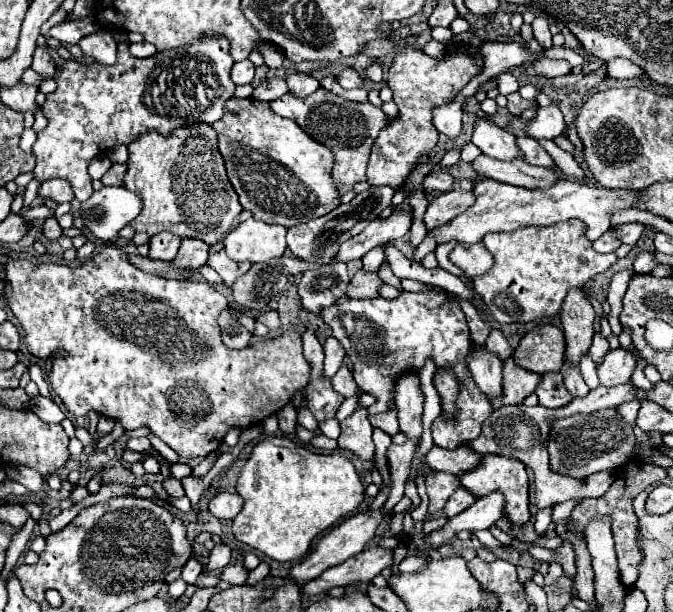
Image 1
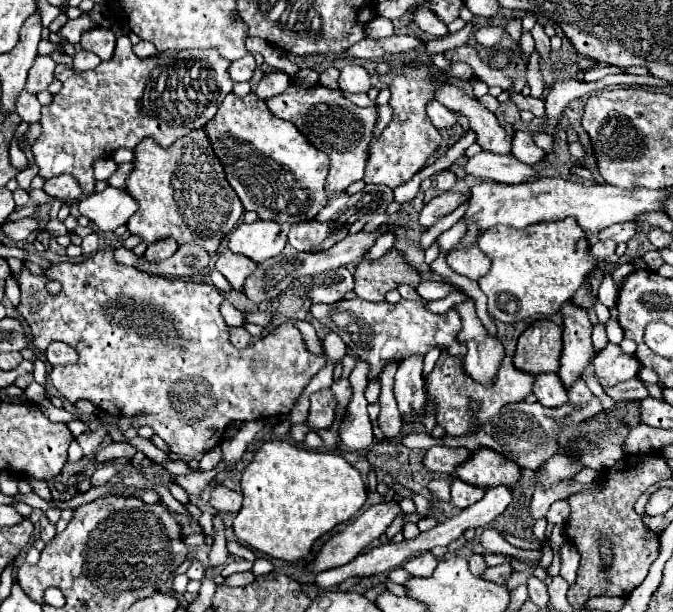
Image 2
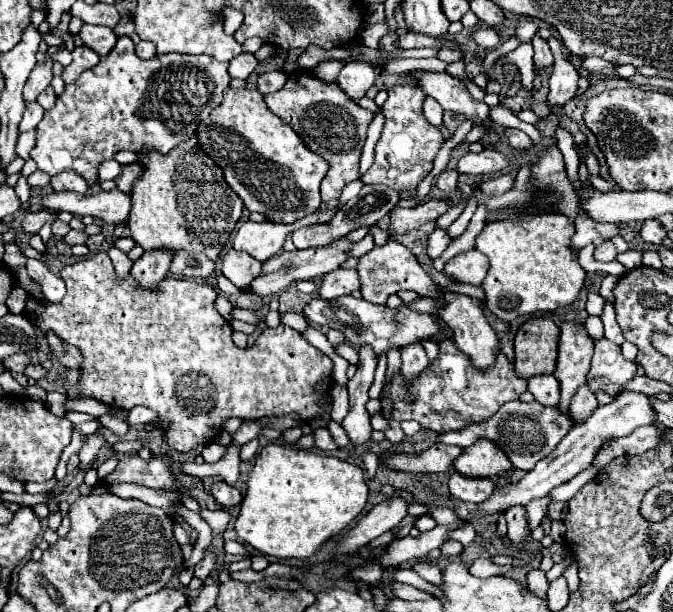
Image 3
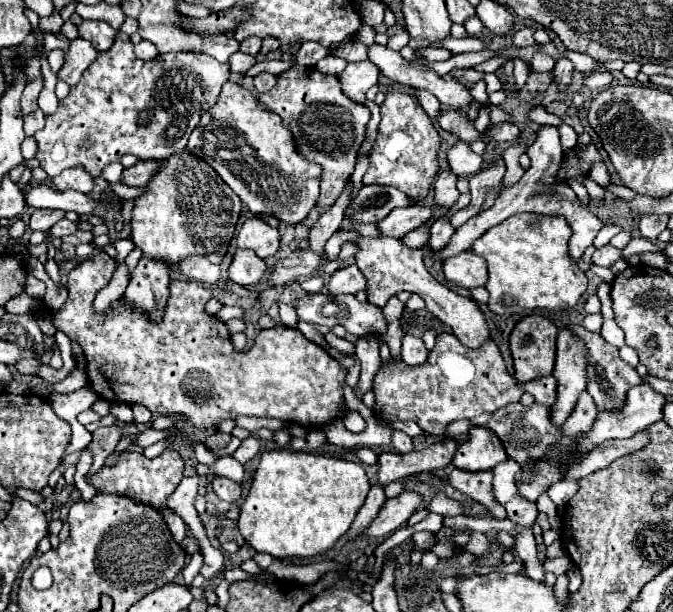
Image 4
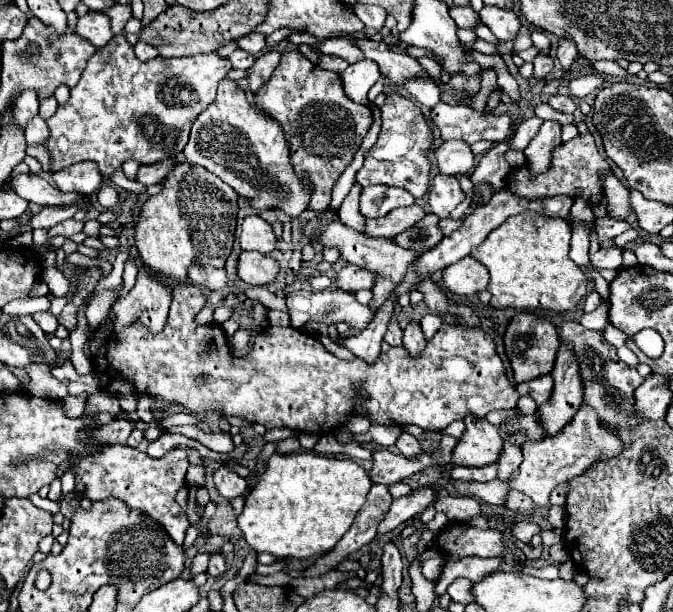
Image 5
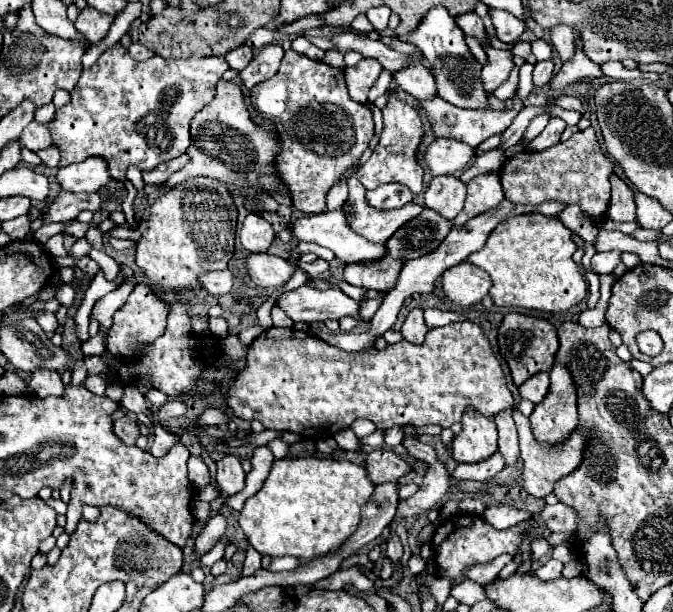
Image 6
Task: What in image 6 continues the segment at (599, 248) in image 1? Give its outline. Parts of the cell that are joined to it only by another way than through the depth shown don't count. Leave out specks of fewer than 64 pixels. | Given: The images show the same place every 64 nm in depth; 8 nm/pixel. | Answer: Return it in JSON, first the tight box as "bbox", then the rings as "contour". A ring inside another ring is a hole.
{"bbox":[592,250,622,274],"contour":[[[610,250],[610,252],[596,252],[592,256],[592,268],[596,270],[596,274],[612,274],[612,270],[622,262],[620,260],[618,250]]]}

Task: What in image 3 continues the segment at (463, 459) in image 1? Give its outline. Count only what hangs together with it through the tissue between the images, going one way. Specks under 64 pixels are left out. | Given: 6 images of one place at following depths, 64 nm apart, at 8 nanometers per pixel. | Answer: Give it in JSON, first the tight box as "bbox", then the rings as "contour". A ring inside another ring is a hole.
{"bbox":[386,444,462,472],"contour":[[[434,444],[418,456],[406,456],[406,454],[390,456],[386,464],[388,468],[400,470],[400,472],[446,472],[452,468],[454,460],[460,454],[462,454],[460,446]]]}

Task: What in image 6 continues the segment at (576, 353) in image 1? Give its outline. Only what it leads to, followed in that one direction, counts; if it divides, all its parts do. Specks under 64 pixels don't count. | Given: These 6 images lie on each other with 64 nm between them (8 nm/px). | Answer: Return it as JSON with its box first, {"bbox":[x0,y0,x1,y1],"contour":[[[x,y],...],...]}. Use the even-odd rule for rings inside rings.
{"bbox":[530,364,578,444],"contour":[[[554,364],[550,370],[550,392],[536,404],[530,424],[536,440],[550,444],[566,440],[578,426],[576,388],[572,388],[572,376],[568,376],[564,364]]]}

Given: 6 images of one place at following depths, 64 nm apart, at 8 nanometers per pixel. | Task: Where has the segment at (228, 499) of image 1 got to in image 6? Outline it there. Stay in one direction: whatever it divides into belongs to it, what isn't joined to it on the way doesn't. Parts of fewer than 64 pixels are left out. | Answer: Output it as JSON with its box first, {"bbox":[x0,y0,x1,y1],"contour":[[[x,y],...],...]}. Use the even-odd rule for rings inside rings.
{"bbox":[216,456,244,498],"contour":[[[224,456],[218,462],[218,474],[216,474],[216,482],[220,486],[220,494],[222,498],[234,496],[244,488],[244,470],[240,466],[240,460],[236,456]]]}

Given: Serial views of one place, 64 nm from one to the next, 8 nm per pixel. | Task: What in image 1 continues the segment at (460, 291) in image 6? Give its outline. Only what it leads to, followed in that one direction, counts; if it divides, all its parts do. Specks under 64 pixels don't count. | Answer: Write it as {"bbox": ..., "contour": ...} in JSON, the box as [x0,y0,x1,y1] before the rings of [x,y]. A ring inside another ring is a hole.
{"bbox":[450,242,494,278],"contour":[[[482,242],[468,244],[466,248],[464,248],[464,244],[456,244],[454,250],[450,252],[450,260],[458,268],[462,268],[466,272],[466,276],[470,276],[470,278],[476,278],[476,276],[488,272],[488,268],[494,264],[492,254],[484,248]]]}

